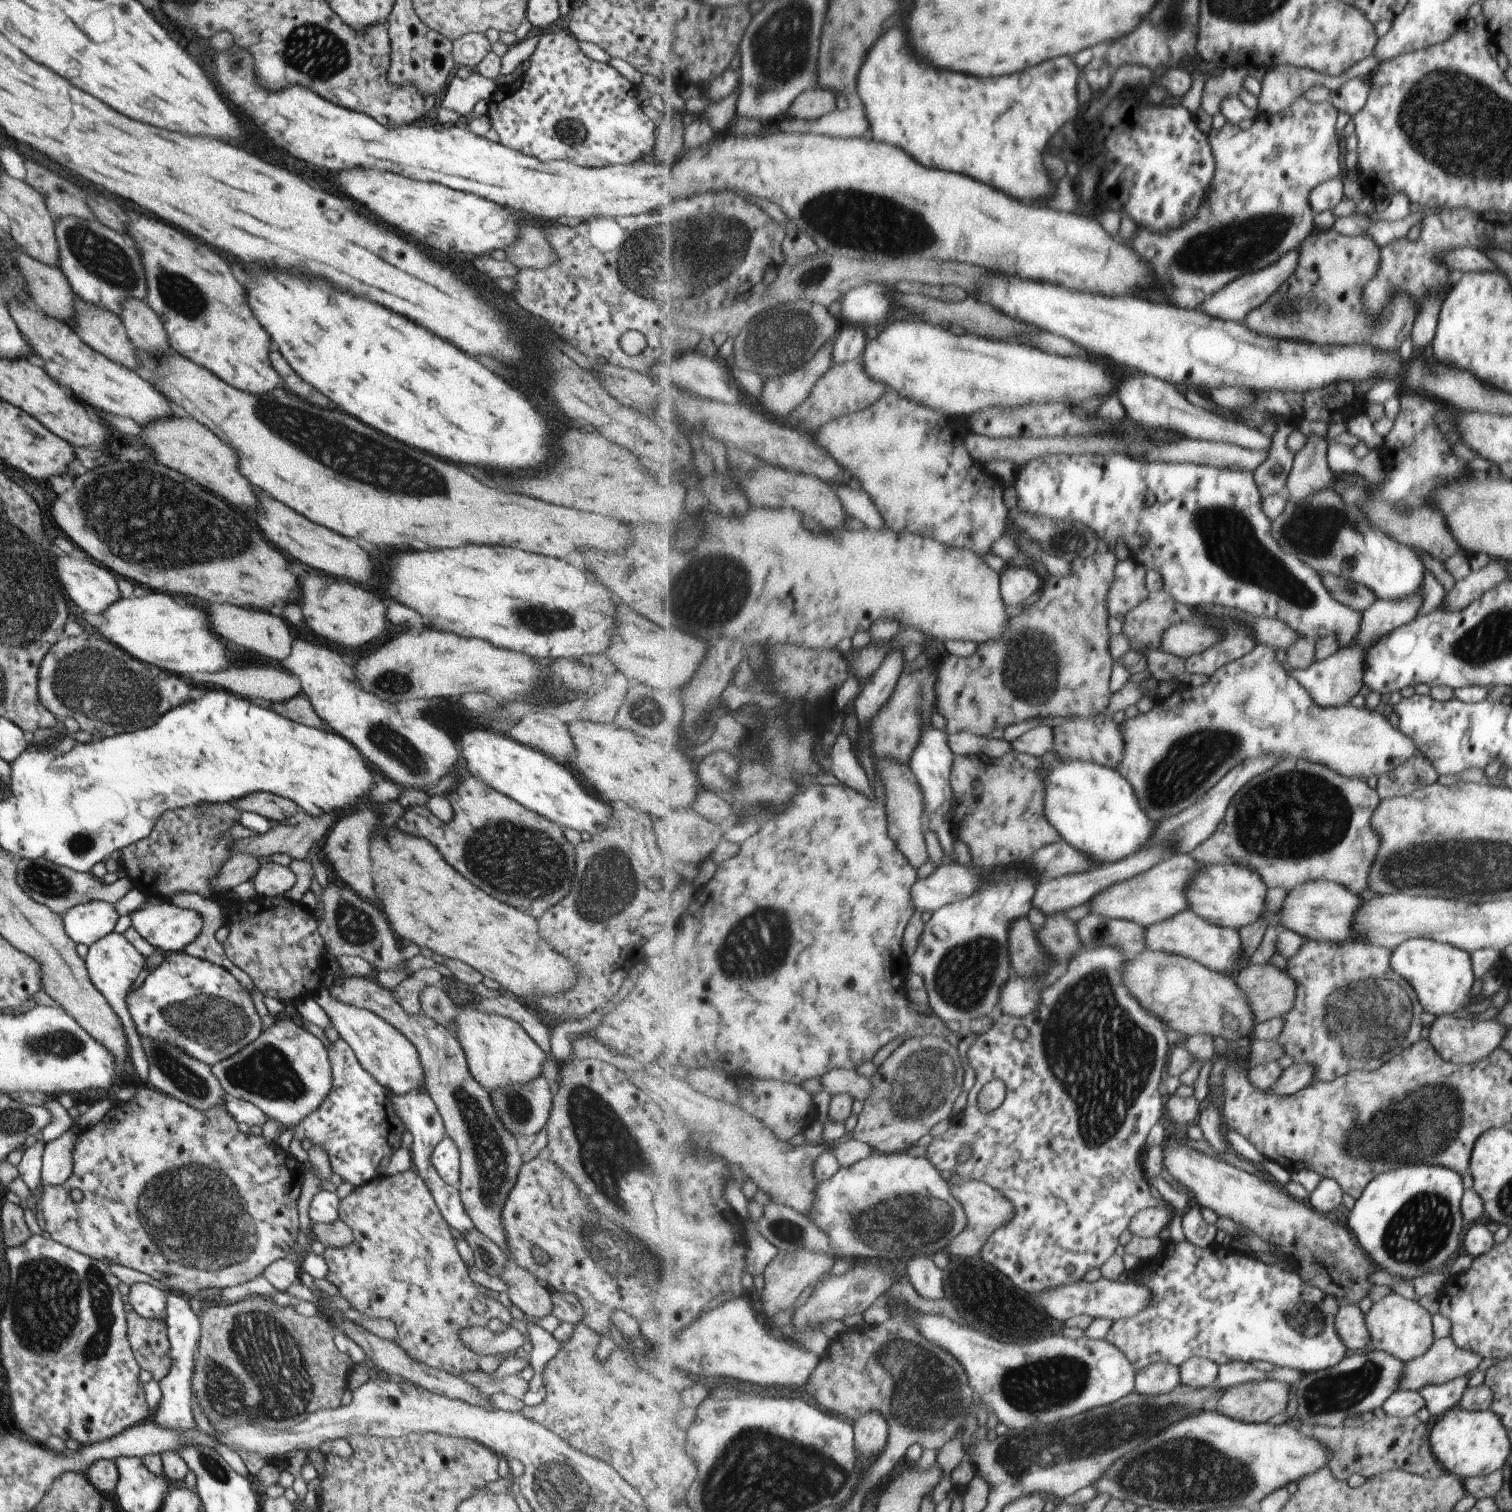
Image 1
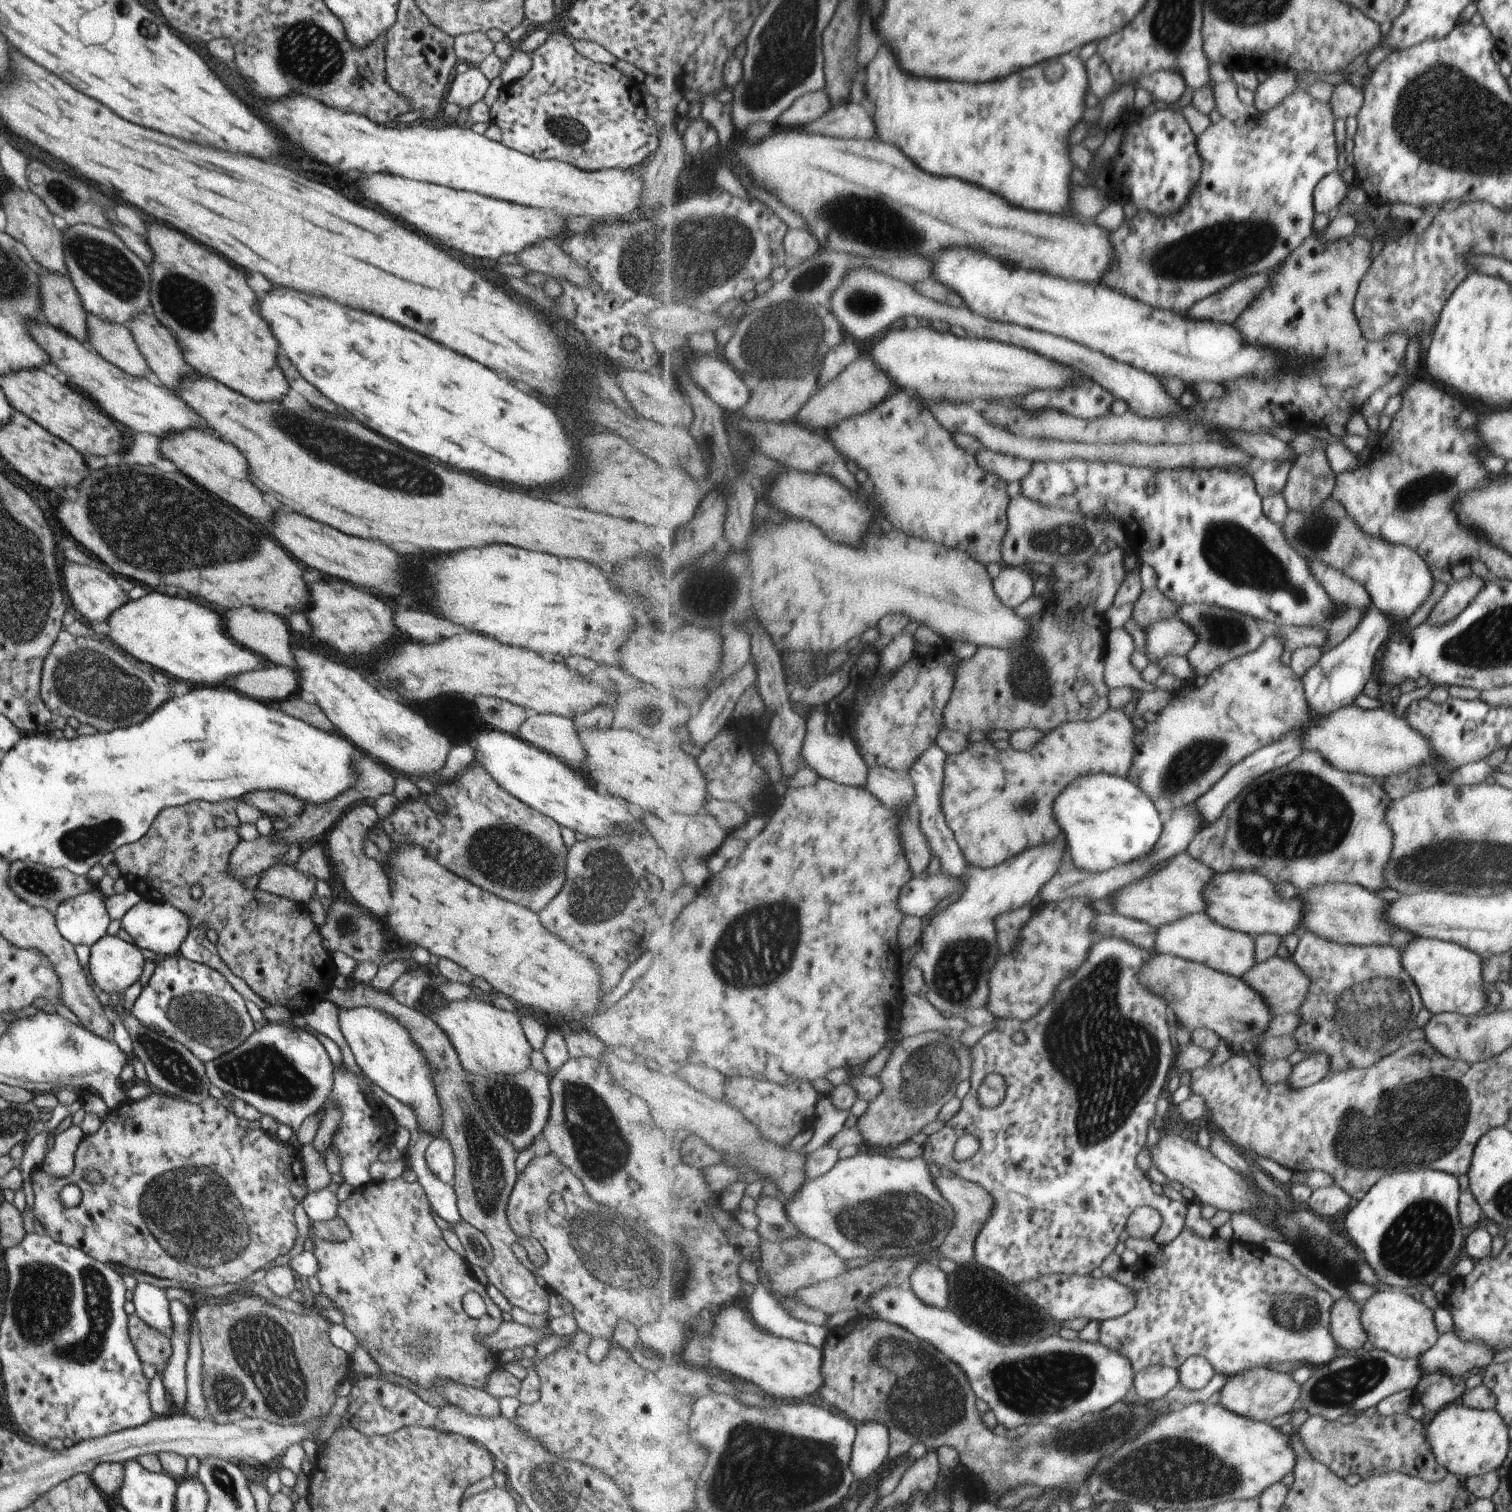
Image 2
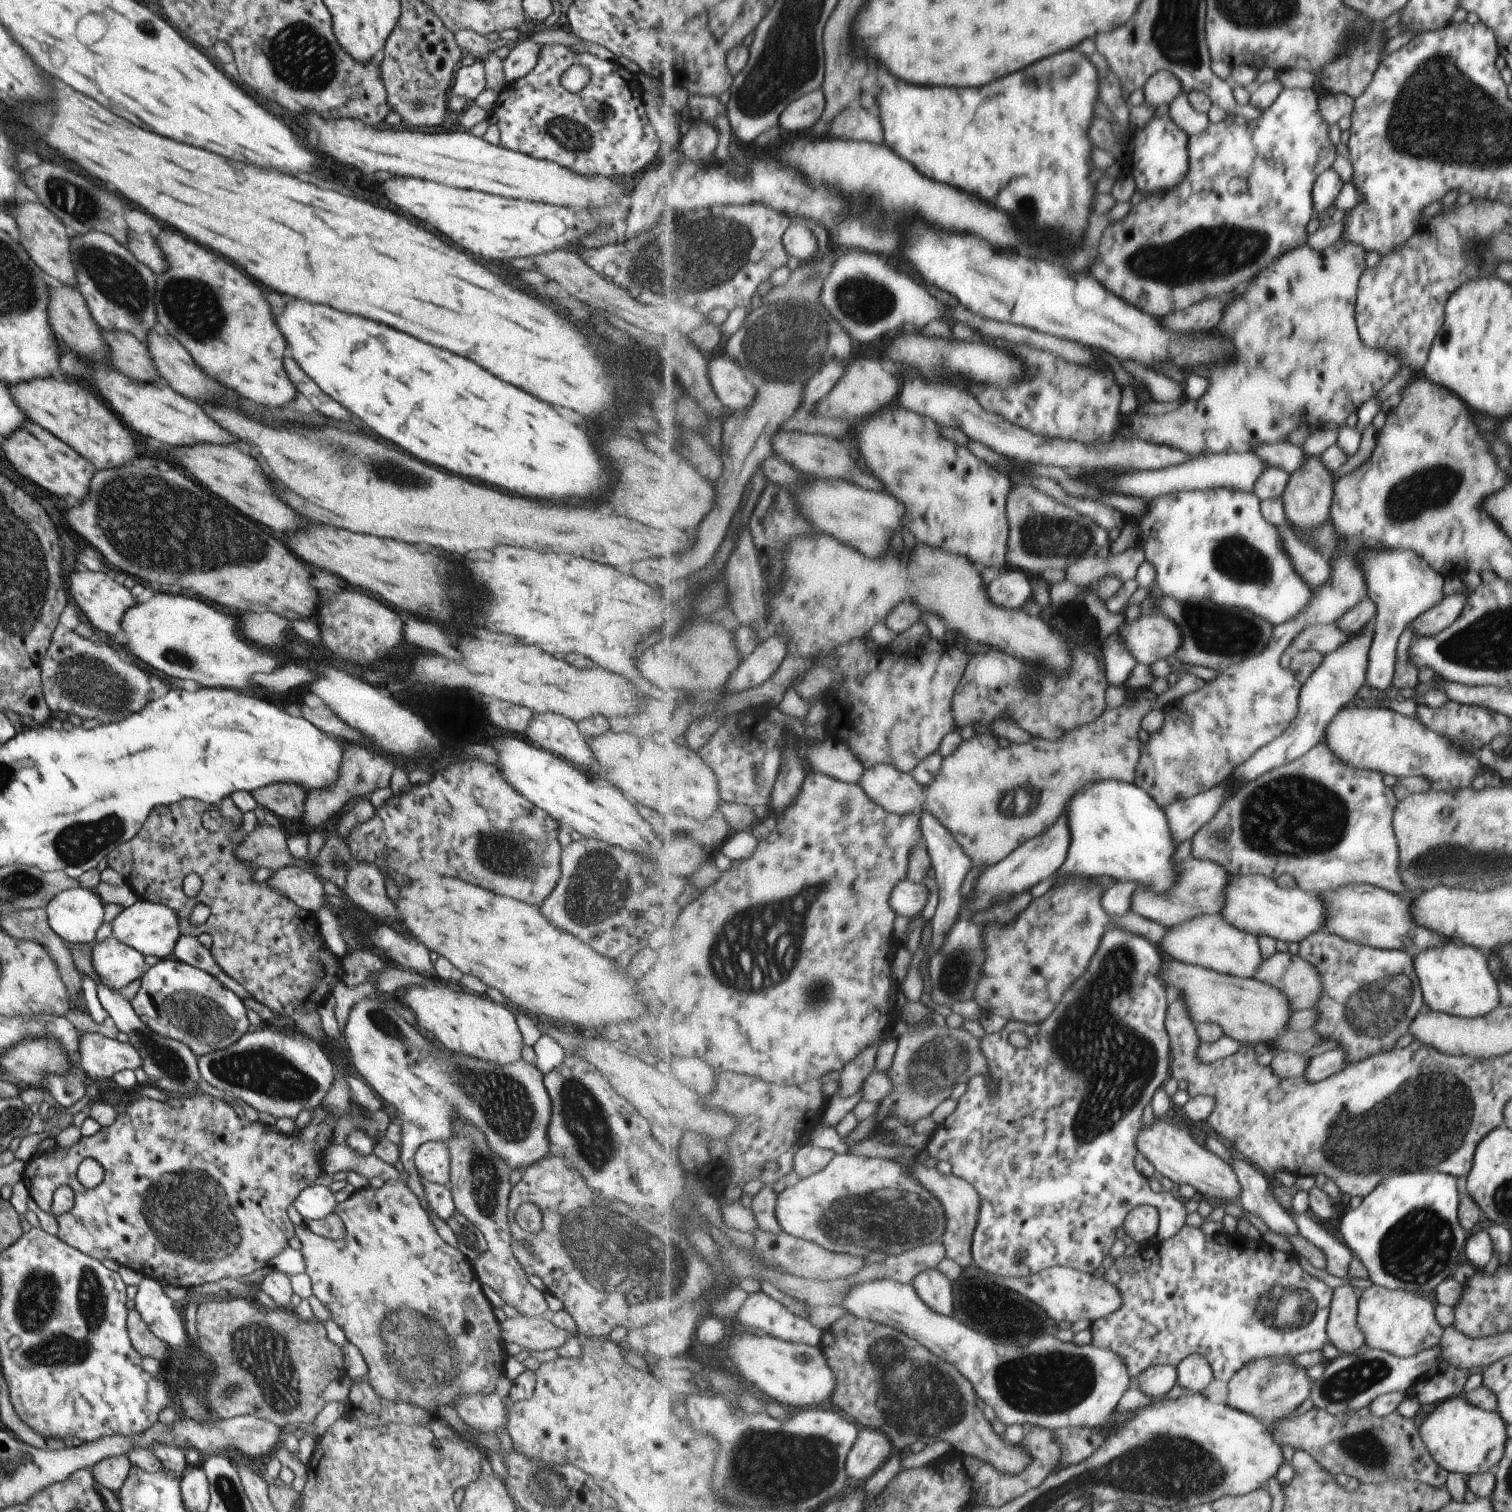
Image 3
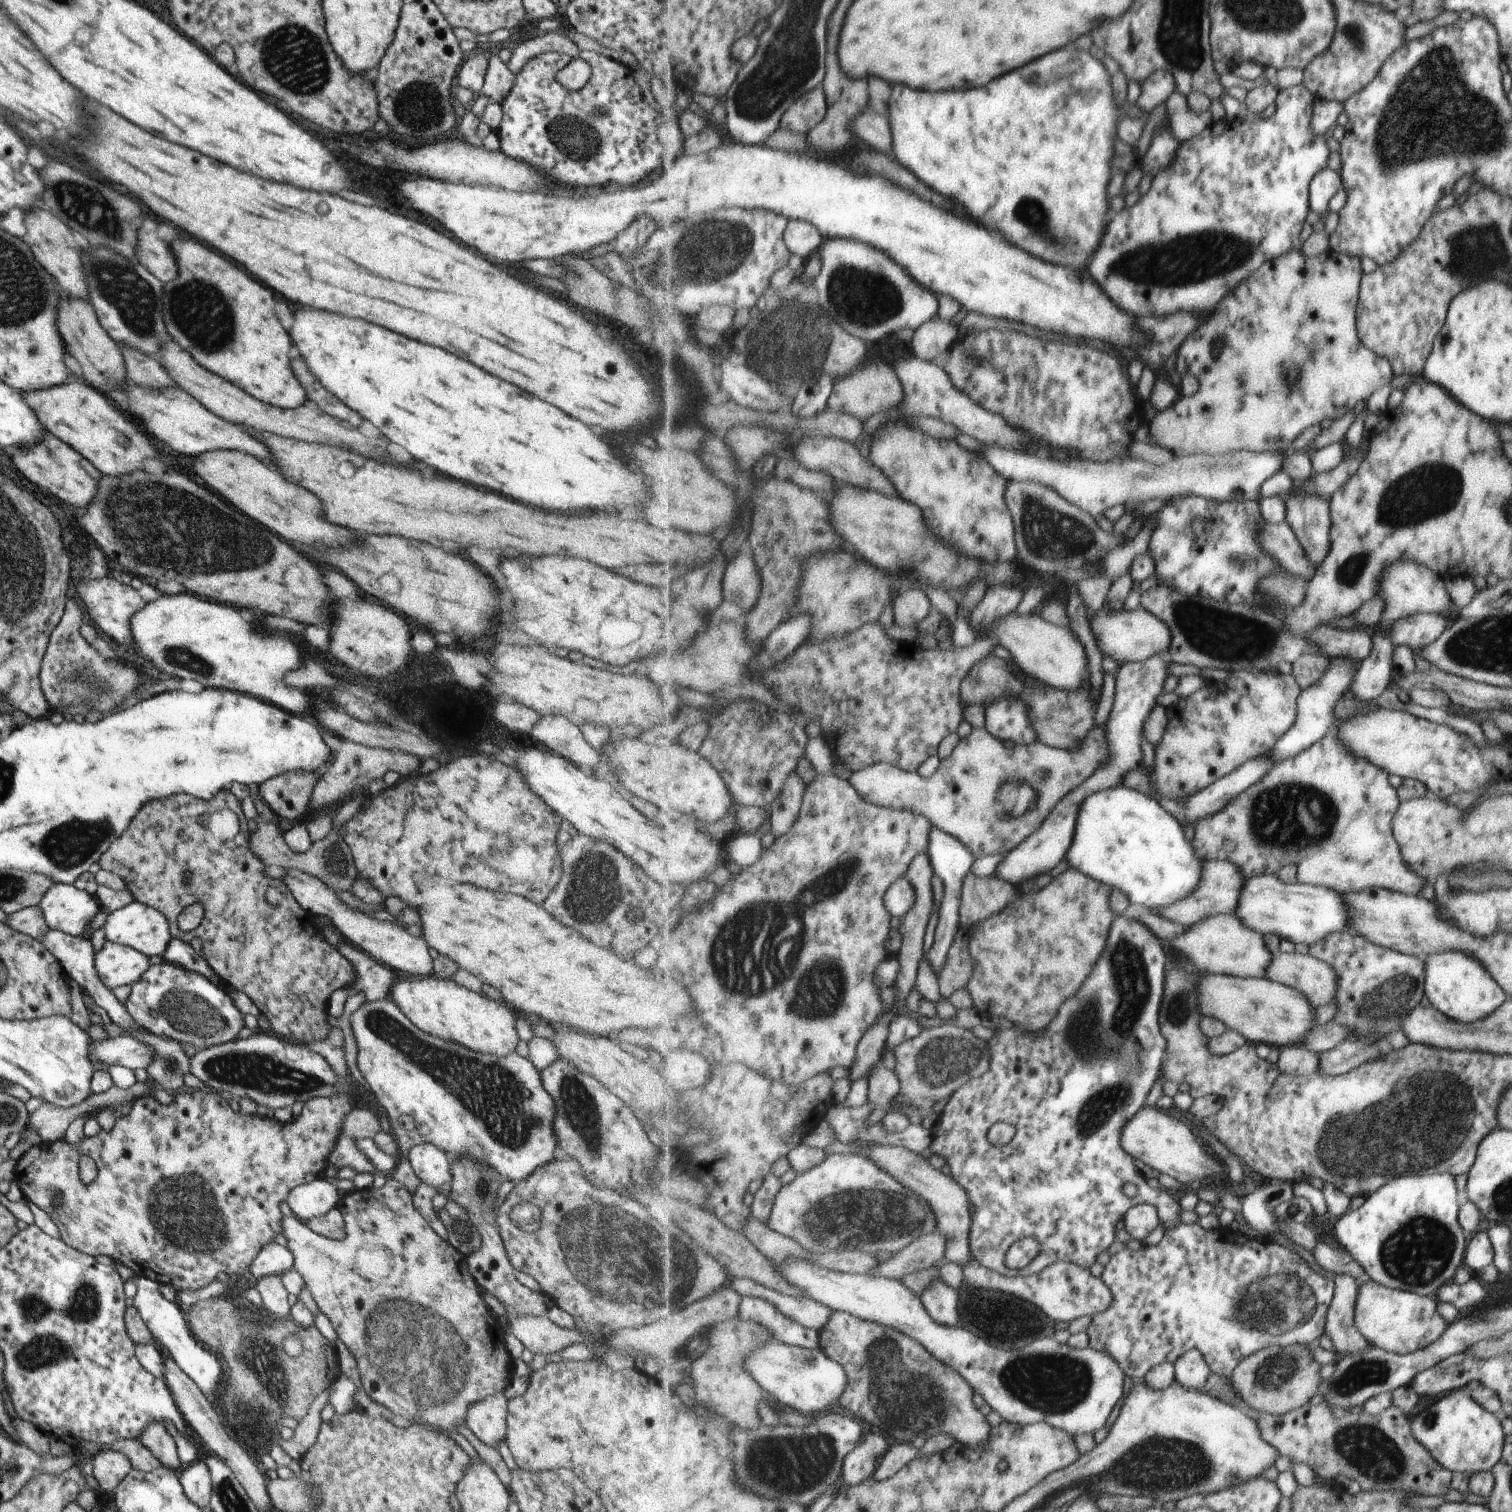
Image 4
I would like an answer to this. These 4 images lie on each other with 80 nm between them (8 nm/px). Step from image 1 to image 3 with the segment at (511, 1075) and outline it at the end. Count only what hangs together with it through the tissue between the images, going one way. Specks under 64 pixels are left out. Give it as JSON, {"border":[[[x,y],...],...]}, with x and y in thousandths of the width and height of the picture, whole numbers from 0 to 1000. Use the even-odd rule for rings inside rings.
{"border":[[[272,651],[262,658],[262,661],[273,671],[275,676],[285,683],[294,693],[300,696],[330,704],[343,702],[347,689],[342,677],[341,668],[321,659],[298,656],[294,653]]]}

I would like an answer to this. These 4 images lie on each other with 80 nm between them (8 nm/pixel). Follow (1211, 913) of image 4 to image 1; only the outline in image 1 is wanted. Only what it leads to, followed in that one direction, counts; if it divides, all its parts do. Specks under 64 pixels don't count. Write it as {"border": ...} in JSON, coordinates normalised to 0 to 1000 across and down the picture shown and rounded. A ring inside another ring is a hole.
{"border":[[[788,565],[772,565],[763,574],[726,591],[721,597],[722,603],[731,607],[747,608],[759,614],[769,610],[776,605],[788,601],[786,587],[794,574],[794,570]]]}

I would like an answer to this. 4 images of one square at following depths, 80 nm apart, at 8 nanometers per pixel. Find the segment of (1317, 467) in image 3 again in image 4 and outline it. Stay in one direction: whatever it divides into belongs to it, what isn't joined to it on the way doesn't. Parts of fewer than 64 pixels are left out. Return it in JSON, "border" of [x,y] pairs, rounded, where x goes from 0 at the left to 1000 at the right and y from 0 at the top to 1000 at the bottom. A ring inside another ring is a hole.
{"border":[[[856,326],[851,329],[851,331],[853,336],[851,345],[857,351],[860,358],[862,360],[864,366],[873,374],[878,369],[878,366],[880,363],[880,340],[879,335],[881,331],[877,331],[877,329],[875,329],[874,327],[868,326]]]}

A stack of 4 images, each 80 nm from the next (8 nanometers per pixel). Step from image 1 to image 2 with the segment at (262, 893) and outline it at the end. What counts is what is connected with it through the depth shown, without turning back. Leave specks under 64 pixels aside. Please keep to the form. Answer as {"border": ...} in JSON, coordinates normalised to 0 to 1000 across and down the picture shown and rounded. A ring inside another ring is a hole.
{"border":[[[184,570],[178,573],[171,580],[171,589],[196,597],[204,598],[206,591],[209,590],[209,581],[197,577],[193,572]]]}

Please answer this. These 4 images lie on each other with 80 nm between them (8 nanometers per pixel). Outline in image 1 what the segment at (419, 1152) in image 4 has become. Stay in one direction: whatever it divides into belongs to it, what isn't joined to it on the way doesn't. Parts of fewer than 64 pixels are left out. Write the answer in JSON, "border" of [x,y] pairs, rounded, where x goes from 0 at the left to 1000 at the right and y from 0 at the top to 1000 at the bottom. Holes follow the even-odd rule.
{"border":[[[294,751],[286,761],[285,768],[295,783],[303,786],[305,778],[304,763],[302,756]]]}

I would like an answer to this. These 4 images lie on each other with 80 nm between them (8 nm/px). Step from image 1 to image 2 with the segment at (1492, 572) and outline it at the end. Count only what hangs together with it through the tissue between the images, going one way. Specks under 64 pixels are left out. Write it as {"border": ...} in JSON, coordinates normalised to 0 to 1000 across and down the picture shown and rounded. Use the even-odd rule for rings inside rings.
{"border":[[[974,379],[967,384],[961,384],[961,386],[958,386],[958,390],[955,392],[952,397],[950,398],[943,411],[948,413],[953,413],[961,409],[963,409],[963,407],[964,407],[967,404],[970,403],[974,397],[976,396],[976,394],[981,390],[983,385],[985,385],[985,383],[986,382],[985,382],[985,383],[982,384],[979,381]]]}

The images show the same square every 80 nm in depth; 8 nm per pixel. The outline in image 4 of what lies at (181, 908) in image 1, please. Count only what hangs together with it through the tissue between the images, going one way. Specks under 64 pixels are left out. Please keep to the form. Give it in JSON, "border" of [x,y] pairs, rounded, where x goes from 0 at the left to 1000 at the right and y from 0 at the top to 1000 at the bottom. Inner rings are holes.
{"border":[[[90,596],[79,602],[72,603],[69,611],[69,616],[70,622],[86,626],[98,633],[108,632],[108,628],[111,627],[111,623],[114,621],[110,606],[107,603],[104,603],[103,601]]]}

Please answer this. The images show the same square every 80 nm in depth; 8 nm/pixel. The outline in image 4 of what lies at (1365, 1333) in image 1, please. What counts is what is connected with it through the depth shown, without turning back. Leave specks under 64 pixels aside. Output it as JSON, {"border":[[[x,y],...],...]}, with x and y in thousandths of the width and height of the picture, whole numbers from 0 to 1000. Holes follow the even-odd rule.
{"border":[[[891,843],[883,844],[883,858],[878,865],[878,883],[886,897],[903,894],[906,888],[896,876],[897,849]]]}

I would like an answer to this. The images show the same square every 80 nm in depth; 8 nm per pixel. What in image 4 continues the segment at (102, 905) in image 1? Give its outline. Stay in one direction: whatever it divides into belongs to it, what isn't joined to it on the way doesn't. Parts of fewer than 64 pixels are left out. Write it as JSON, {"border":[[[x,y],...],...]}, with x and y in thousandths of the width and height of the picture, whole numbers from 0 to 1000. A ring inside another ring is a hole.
{"border":[[[48,585],[33,586],[25,599],[28,602],[30,612],[32,614],[50,620],[54,620],[57,614],[60,612],[62,604],[65,604],[65,602],[68,601],[63,592],[60,593],[58,590],[50,587]]]}

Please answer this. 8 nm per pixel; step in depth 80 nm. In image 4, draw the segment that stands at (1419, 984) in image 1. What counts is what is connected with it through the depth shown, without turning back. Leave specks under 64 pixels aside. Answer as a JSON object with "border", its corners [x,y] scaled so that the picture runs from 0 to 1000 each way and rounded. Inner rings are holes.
{"border":[[[954,630],[943,632],[944,645],[942,647],[943,659],[946,666],[954,669],[956,673],[967,677],[975,677],[983,674],[987,669],[991,669],[995,663],[994,653],[976,634],[968,630]]]}

